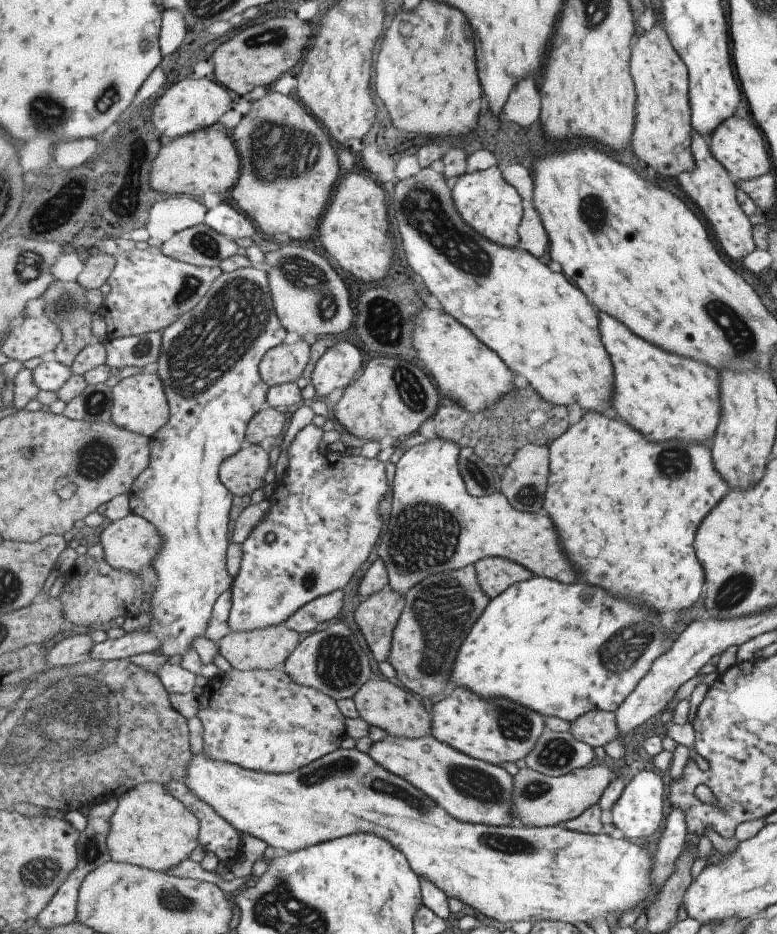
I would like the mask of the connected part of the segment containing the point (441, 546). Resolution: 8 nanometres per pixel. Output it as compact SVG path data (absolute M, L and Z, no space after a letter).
M435 437L428 443L414 446L408 450L396 465L393 488L393 504L387 517L381 540L376 544L376 554L382 558L390 578L389 586L403 596L412 588L421 584L425 578L441 572L433 572L433 556L439 566L445 566L445 572L459 570L469 564L479 563L481 559L501 557L528 568L537 577L559 580L571 584L577 580L567 556L559 546L559 538L549 514L528 513L517 510L501 492L482 497L467 492L465 479L460 472L460 450L462 446L451 441Z

